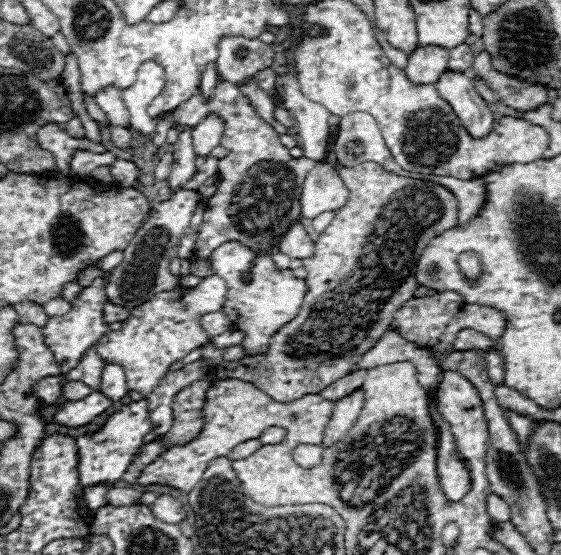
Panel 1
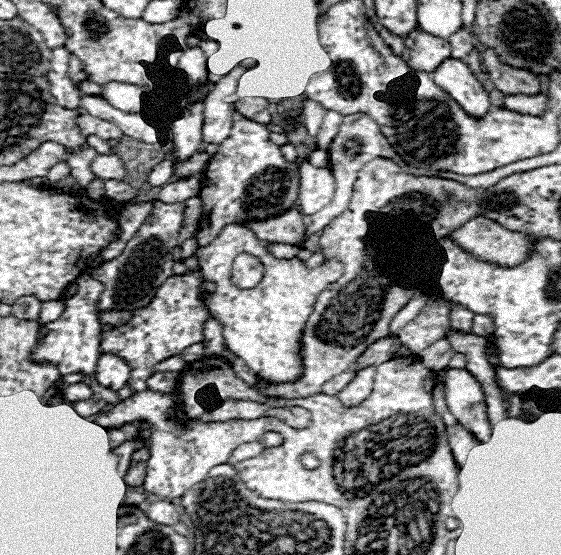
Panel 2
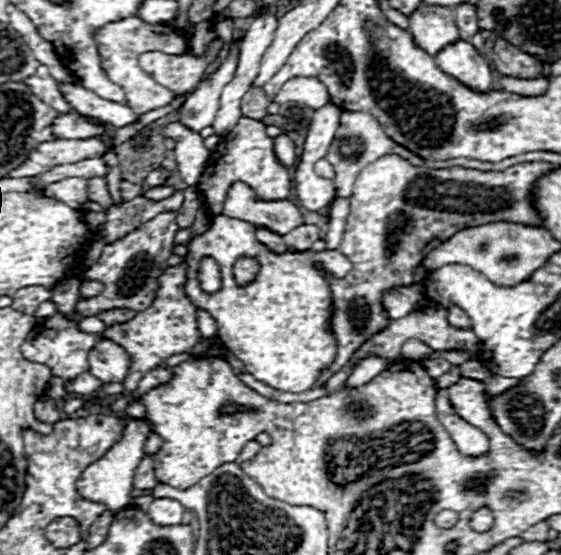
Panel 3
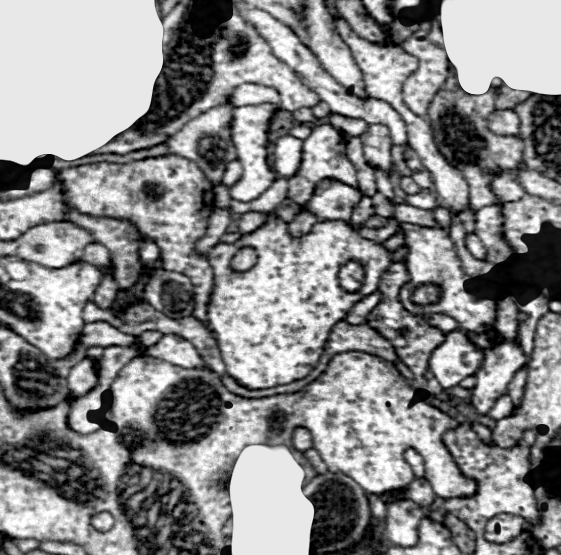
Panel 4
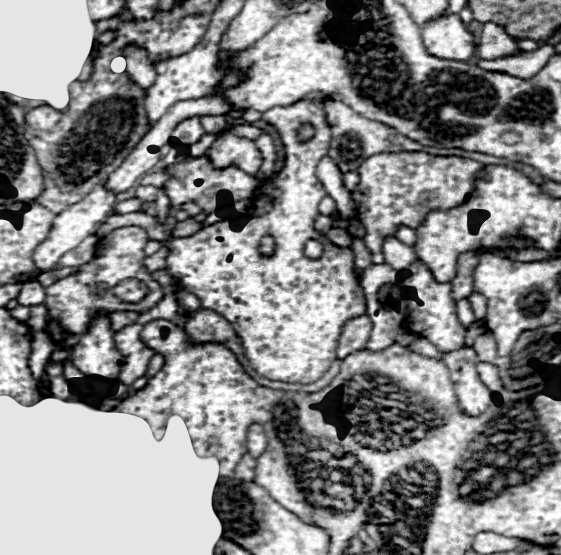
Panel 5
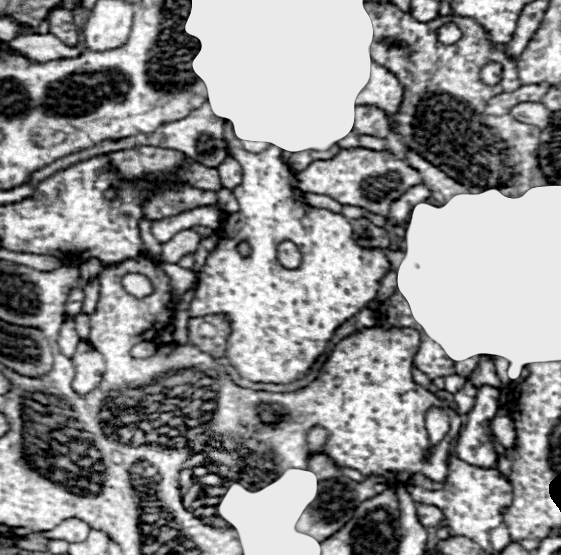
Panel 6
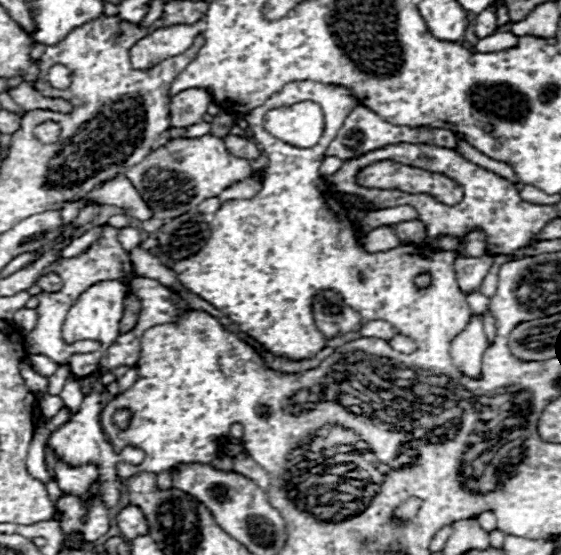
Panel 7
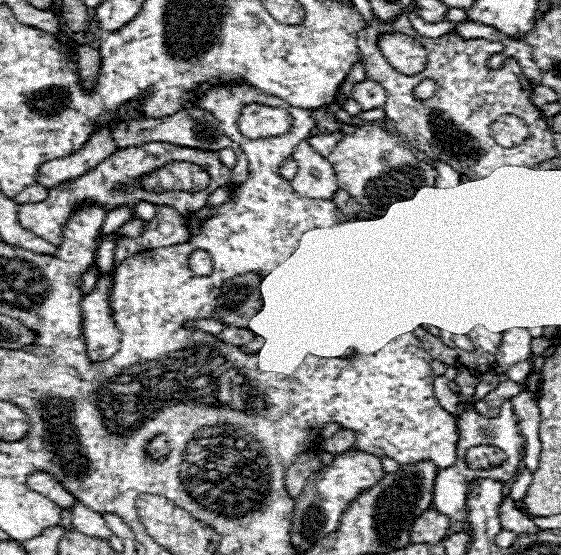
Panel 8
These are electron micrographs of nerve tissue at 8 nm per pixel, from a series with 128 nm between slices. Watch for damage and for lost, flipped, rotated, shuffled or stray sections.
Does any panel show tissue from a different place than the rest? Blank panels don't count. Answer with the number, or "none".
none

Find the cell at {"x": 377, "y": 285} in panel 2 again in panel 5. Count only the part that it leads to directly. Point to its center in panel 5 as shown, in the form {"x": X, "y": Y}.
{"x": 397, "y": 190}

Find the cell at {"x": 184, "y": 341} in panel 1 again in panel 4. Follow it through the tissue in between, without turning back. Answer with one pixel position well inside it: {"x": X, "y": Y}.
{"x": 413, "y": 341}

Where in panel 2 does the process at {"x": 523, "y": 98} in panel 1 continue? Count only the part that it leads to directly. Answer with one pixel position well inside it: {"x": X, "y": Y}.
{"x": 510, "y": 81}

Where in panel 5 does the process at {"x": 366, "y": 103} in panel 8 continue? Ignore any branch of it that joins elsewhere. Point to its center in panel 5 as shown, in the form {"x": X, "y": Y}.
{"x": 191, "y": 132}

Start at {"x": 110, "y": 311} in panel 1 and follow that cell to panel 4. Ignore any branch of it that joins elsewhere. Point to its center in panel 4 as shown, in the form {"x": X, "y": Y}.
{"x": 441, "y": 321}

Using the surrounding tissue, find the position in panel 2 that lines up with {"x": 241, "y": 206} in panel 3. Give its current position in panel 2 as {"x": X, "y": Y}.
{"x": 240, "y": 210}

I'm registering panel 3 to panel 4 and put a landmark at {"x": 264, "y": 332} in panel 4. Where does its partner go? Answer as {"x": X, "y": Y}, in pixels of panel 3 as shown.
{"x": 297, "y": 333}

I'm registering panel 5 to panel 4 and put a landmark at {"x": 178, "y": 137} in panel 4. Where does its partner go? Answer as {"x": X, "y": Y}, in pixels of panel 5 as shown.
{"x": 382, "y": 137}

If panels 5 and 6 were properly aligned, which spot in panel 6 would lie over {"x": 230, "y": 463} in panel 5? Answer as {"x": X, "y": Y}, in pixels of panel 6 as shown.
{"x": 333, "y": 465}

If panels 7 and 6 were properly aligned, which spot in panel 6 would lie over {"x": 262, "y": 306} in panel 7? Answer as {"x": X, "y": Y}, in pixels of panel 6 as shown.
{"x": 301, "y": 314}

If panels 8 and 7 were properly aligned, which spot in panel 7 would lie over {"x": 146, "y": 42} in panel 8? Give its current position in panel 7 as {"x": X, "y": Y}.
{"x": 414, "y": 42}

